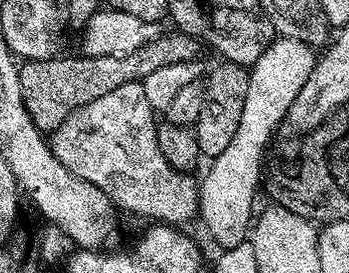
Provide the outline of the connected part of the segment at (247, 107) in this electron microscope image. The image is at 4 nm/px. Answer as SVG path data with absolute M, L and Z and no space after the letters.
M283 36L271 39L268 50L249 69L248 94L244 97L240 126L236 126L236 138L228 142L224 154L209 161L210 169L198 185L198 216L219 249L231 248L247 239L255 215L254 194L258 183L264 180L262 155L274 131L283 127L288 110L304 82L308 82L315 63L316 52L311 45Z

